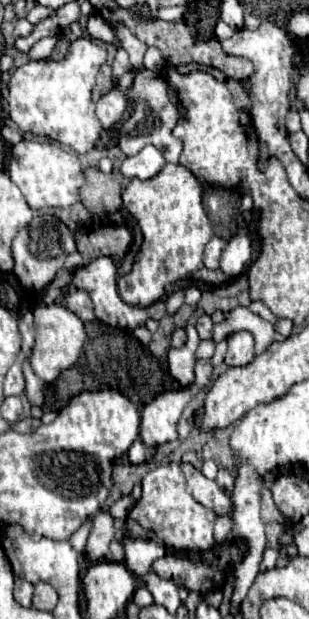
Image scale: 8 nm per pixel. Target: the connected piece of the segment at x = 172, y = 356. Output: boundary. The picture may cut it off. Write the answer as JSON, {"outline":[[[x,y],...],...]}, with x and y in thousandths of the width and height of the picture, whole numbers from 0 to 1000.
{"outline":[[[628,525],[602,528],[608,548],[595,561],[583,564],[550,564],[544,567],[544,586],[550,586],[550,603],[570,616],[583,616],[595,625],[628,619],[628,590],[634,590],[634,561],[647,554],[647,544],[634,538]]]}

